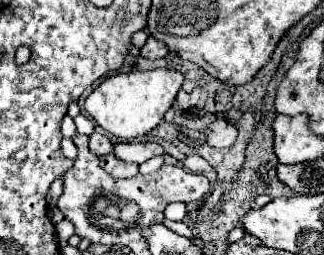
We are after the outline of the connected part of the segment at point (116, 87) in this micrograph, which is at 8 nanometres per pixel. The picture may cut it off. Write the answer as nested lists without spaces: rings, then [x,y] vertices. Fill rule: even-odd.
[[[152,69],[152,71],[132,71],[116,73],[104,79],[86,99],[86,111],[92,119],[104,127],[110,135],[122,139],[136,139],[152,131],[164,121],[164,113],[172,107],[184,75],[176,69]]]

